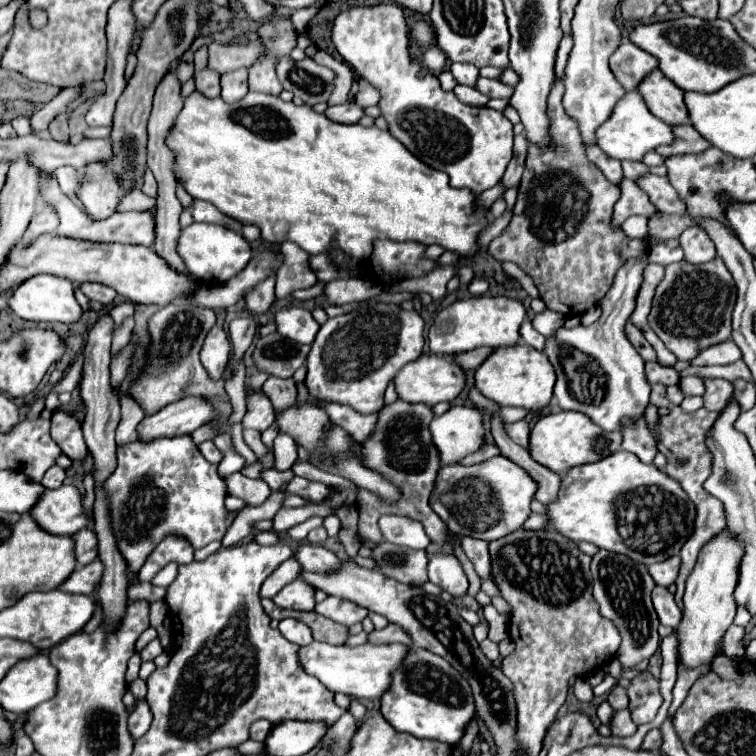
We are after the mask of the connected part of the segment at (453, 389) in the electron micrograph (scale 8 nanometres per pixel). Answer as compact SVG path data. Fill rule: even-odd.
M428 354L428 356L420 356L414 362L404 364L394 378L394 388L398 398L400 400L404 398L408 402L424 402L428 406L434 406L438 402L452 402L464 388L464 372L444 356Z

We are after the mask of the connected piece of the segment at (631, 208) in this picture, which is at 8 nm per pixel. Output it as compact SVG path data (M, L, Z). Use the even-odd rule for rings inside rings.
M624 178L618 184L622 190L620 200L614 206L614 218L612 218L612 226L620 226L626 218L634 216L634 214L642 214L642 216L652 216L652 212L660 212L648 198L648 194L632 180Z

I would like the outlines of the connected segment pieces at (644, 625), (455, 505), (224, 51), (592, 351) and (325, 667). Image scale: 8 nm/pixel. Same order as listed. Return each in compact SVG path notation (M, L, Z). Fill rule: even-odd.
M598 550L592 556L592 576L594 576L594 598L600 606L600 614L614 622L614 626L620 630L622 644L618 648L616 658L622 666L630 668L640 664L642 660L648 660L658 650L658 616L652 608L650 594L656 586L648 568L644 564L634 562L632 558L624 554L614 554L608 550Z
M494 456L474 466L442 466L430 496L430 506L458 536L498 540L518 530L530 514L530 500L536 492L534 480L504 456Z
M260 38L252 40L248 44L232 44L232 46L222 46L218 42L210 42L208 46L208 68L212 68L218 74L226 74L232 72L236 68L250 68L252 64L256 64L256 60L260 60L260 52L264 52L264 48L260 48Z
M652 236L650 238L646 238L644 240L644 256L636 256L634 260L628 260L618 272L616 272L616 278L614 278L614 284L612 284L612 288L608 290L608 294L604 296L604 300L600 302L600 308L602 308L602 316L592 324L592 326L576 326L576 328L560 328L552 338L548 338L546 340L546 350L544 350L544 354L548 356L548 360L552 362L552 366L554 366L554 370L556 370L556 386L554 386L554 398L558 400L558 406L562 408L562 410L576 410L576 412L582 412L582 414L586 414L590 420L594 420L600 428L604 428L606 432L614 432L614 430L624 430L624 420L630 420L630 422L638 422L642 416L644 416L644 412L646 412L646 408L648 408L648 404L650 404L650 384L648 384L648 378L646 378L646 374L644 374L644 360L642 360L642 356L636 352L636 348L630 344L630 340L628 340L628 336L626 336L626 332L624 332L624 324L628 322L628 318L630 318L630 314L632 314L632 310L634 310L634 306L636 306L636 296L638 296L638 290L640 290L640 284L642 284L642 280L644 280L644 268L648 266L648 252L650 252L650 248L654 248L656 244L660 244L660 242L664 242L664 244L668 245L671 248L676 248L679 246L679 242L677 239L669 239L669 240L652 240Z
M312 642L298 650L298 660L304 672L316 676L330 692L348 694L354 700L380 698L390 686L390 674L396 670L410 646L404 644L360 644L360 646L332 646Z

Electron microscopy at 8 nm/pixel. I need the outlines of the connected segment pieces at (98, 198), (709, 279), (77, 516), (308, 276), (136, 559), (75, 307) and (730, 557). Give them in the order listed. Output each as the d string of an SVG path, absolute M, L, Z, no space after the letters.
M88 164L84 168L84 180L78 186L76 194L84 202L88 214L96 220L114 214L122 200L120 186L108 172L106 164Z
M718 256L706 264L688 264L686 260L682 260L666 266L664 280L656 288L648 322L678 360L692 360L704 348L730 338L734 304L736 288L724 260L720 260Z
M76 486L46 490L36 502L36 508L28 514L42 530L56 536L70 536L82 530L88 522L82 510L82 496Z
M282 242L282 264L276 276L276 298L286 298L298 288L310 288L316 284L316 274L310 268L310 254L300 250L294 242Z
M174 436L174 438L160 438L148 444L132 442L118 446L118 466L104 480L102 490L110 504L110 522L116 544L120 554L124 556L128 570L138 572L148 558L148 554L156 548L160 540L166 536L180 536L186 538L194 548L202 548L212 540L222 540L226 528L230 526L232 518L224 508L226 498L226 484L216 472L216 464L210 464L198 450L198 446L190 440L190 436Z
M38 274L28 278L20 288L12 292L10 308L22 318L32 322L62 322L62 324L74 324L82 318L82 308L74 298L74 286L66 278L50 276L50 274Z
M724 528L722 532L712 536L712 540L708 540L708 546L700 550L696 568L686 580L684 616L676 630L680 638L680 646L678 646L680 660L690 668L714 660L716 646L722 640L726 628L734 620L736 614L734 590L738 584L738 572L740 572L738 568L742 556L744 556L744 542L738 536L732 536L728 528Z

